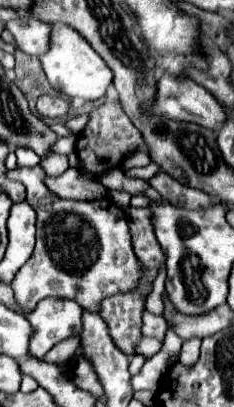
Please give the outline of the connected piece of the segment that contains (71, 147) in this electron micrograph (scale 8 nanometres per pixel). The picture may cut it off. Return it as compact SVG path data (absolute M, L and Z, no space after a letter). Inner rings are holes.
M72 136L59 138L52 147L53 153L69 155L75 151L76 138Z

